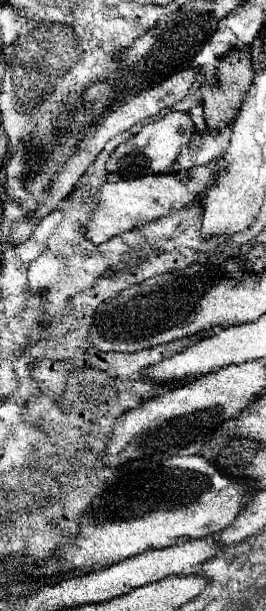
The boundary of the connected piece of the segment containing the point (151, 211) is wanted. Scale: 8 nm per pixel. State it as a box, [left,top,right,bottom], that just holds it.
[84,161,218,245]

